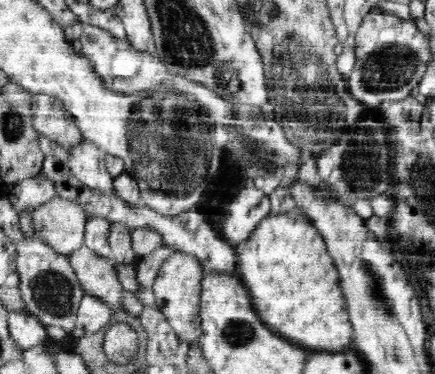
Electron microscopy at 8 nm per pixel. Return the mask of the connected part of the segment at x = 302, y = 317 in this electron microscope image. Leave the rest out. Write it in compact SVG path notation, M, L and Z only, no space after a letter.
M289 211L285 214L269 215L264 218L251 236L236 249L234 272L248 290L250 301L257 310L259 320L273 333L306 353L339 354L352 350L352 326L345 308L343 292L339 286L339 272L333 258L327 252L324 236L302 212Z

